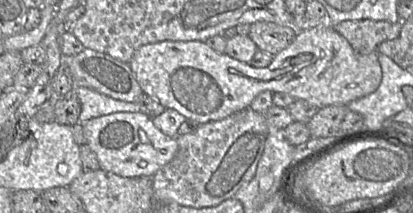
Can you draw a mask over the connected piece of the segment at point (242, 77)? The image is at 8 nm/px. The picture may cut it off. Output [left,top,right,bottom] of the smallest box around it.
[129,23,382,125]

